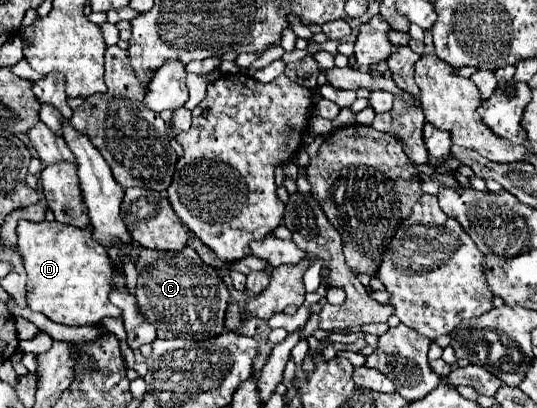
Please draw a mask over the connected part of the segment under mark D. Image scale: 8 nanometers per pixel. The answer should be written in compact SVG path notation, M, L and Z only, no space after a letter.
M20 221L18 253L24 257L28 273L28 307L32 311L72 327L98 325L104 317L120 317L122 309L112 305L108 295L112 289L126 289L126 275L110 265L106 245L94 241L90 227L80 229L58 221Z

